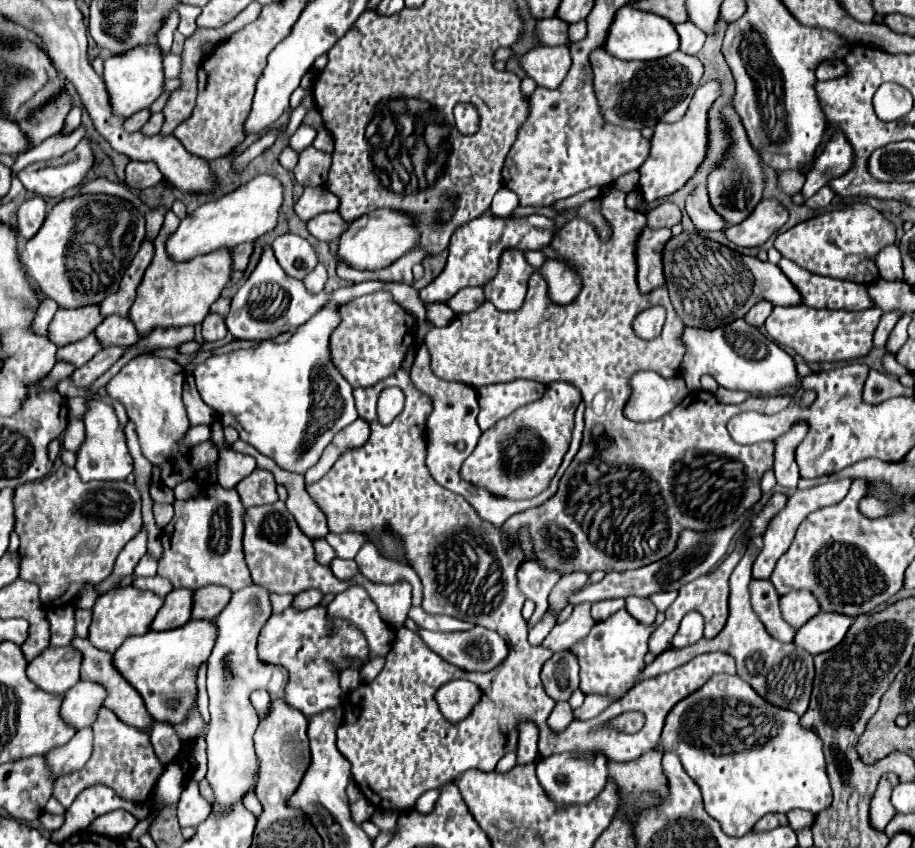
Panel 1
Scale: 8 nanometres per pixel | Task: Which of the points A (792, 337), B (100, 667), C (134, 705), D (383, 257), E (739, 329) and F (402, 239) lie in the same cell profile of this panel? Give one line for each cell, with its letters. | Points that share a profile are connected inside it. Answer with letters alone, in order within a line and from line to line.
A
B C
D F
E

